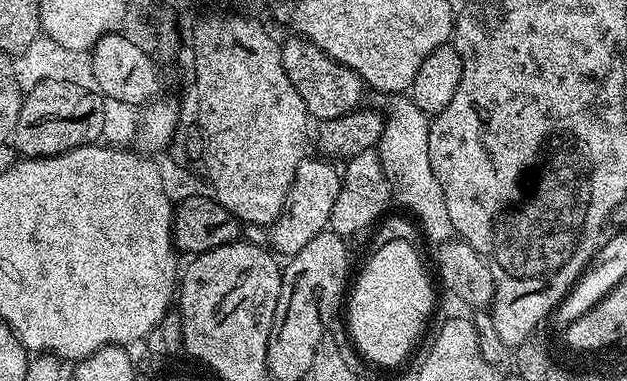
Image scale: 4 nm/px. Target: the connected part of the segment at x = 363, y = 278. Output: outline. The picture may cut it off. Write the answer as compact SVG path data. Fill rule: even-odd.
M404 239L388 240L392 241L378 246L369 255L364 270L357 277L355 274L347 298L348 333L361 355L376 365L402 364L432 313L432 281L419 251L410 242L400 241Z

